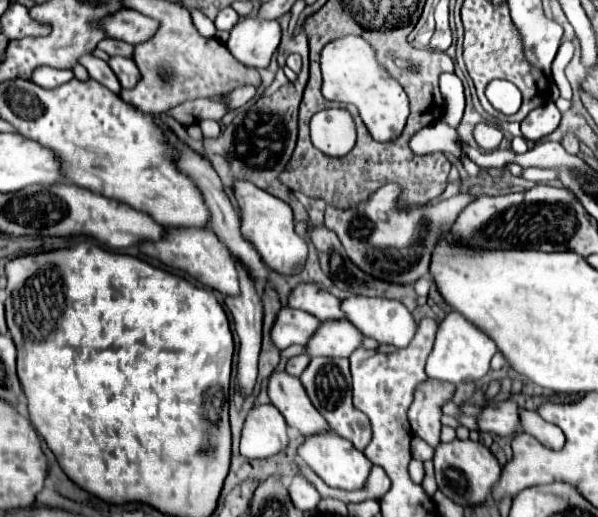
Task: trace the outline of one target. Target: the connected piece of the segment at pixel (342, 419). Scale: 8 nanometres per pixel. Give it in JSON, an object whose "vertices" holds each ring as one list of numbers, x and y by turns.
{"vertices":[[314,357,306,371,300,377,310,401,314,407,324,415,324,419,330,423,332,431,336,431,340,437,350,439,354,447,363,451,370,441,370,423,362,411,358,411,352,405,352,379,348,369,348,359,322,359]]}

